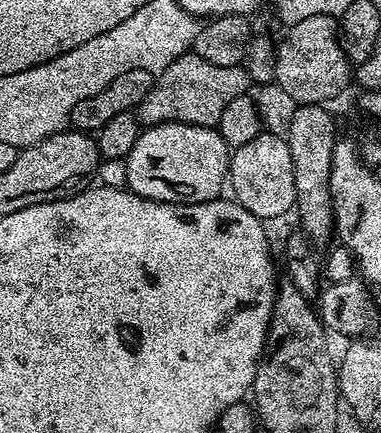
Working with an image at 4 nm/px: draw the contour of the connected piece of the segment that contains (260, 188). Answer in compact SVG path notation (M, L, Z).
M261 133L246 145L234 148L229 155L229 191L235 202L264 221L279 219L287 210L291 211L295 207L297 188L286 138L282 134Z

